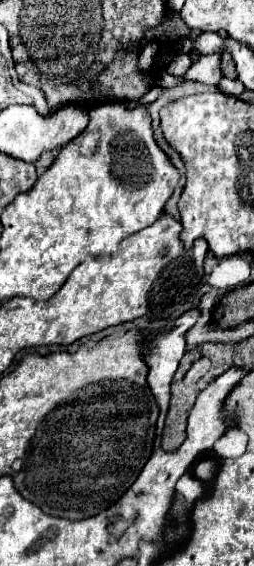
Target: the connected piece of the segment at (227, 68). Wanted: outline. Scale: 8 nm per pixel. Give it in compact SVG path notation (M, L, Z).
M221 54L221 72L223 72L223 76L227 76L227 78L237 78L235 62L233 62L231 54Z

